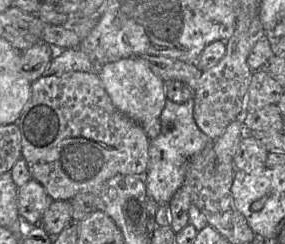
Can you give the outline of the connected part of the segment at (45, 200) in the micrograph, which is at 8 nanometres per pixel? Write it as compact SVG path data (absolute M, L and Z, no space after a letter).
M32 178L18 188L18 212L29 225L41 224L43 214L52 201L45 188Z

